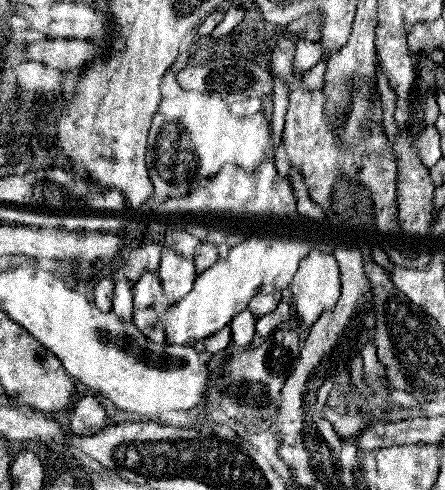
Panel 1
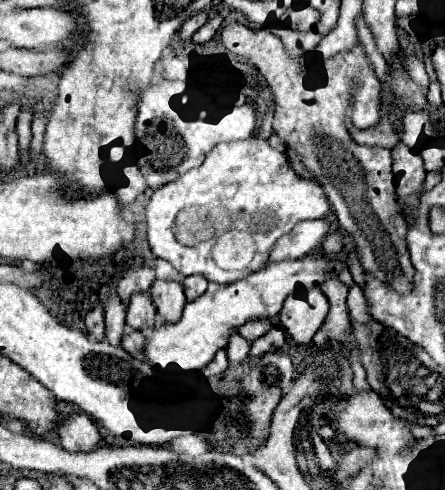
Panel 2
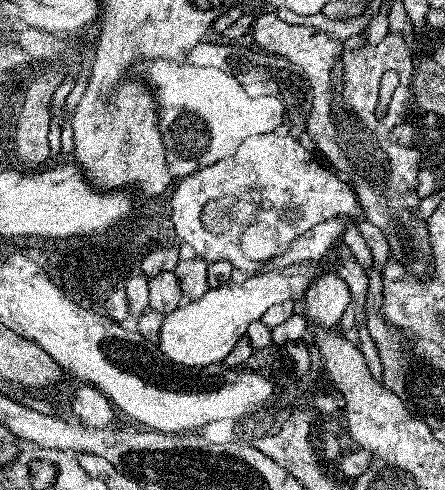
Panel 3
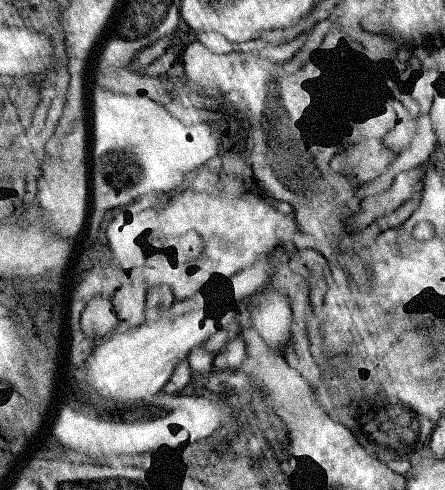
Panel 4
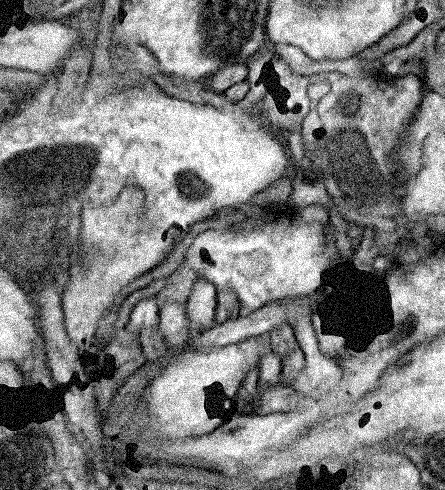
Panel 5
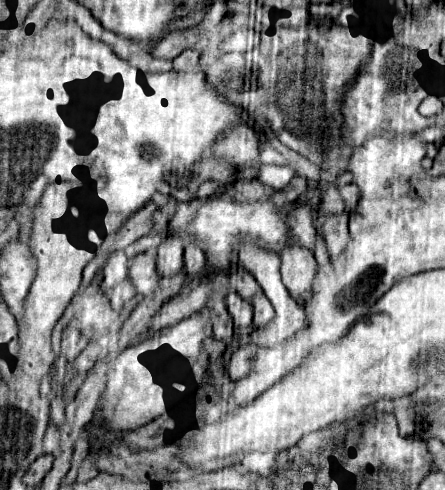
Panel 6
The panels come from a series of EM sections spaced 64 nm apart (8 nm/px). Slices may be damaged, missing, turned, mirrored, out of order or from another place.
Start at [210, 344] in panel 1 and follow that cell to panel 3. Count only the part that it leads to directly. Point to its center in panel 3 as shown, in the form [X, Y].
[243, 350]

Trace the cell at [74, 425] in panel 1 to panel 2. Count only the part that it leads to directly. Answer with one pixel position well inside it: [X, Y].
[77, 432]

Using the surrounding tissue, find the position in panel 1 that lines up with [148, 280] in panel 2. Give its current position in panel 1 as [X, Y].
[159, 249]

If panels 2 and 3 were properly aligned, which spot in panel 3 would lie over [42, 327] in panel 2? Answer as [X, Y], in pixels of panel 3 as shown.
[64, 309]

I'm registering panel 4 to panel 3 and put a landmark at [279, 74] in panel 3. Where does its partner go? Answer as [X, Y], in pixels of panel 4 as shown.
[213, 103]

